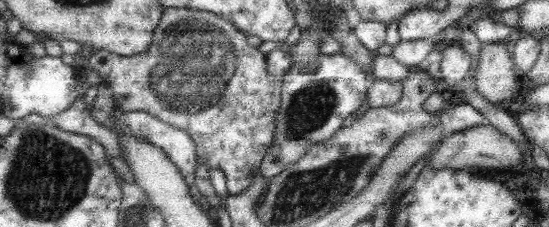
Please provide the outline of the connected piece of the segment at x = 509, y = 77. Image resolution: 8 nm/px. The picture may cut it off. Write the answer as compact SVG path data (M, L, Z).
M485 43L474 71L476 91L490 103L520 96L524 84L516 73L509 43Z

